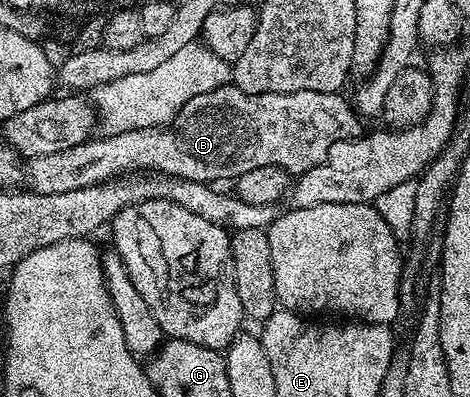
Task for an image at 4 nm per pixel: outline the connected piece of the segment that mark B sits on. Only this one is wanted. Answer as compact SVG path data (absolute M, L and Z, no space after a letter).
M229 84L222 88L214 88L214 92L202 92L202 96L194 96L194 100L187 102L187 104L176 113L175 118L166 126L155 126L154 128L134 129L130 132L108 134L100 139L98 139L99 137L91 138L63 152L54 152L50 153L49 156L40 156L31 159L26 166L26 182L33 193L54 195L101 185L103 182L107 182L110 179L125 175L122 173L126 170L136 170L132 172L159 172L161 175L172 178L185 178L186 180L206 182L209 184L220 184L223 178L234 180L238 176L242 176L242 172L251 172L253 168L266 168L267 166L282 168L289 176L299 176L306 173L310 168L325 165L325 163L329 161L328 153L335 148L336 142L348 142L351 138L356 138L363 132L363 124L365 125L365 123L362 121L361 115L356 113L355 105L353 105L349 99L347 102L347 100L343 98L344 96L345 95L340 92L331 94L330 92L310 92L309 90L303 90L302 92L282 92L281 94L251 94L250 92L242 92L242 88L238 88L235 84Z

